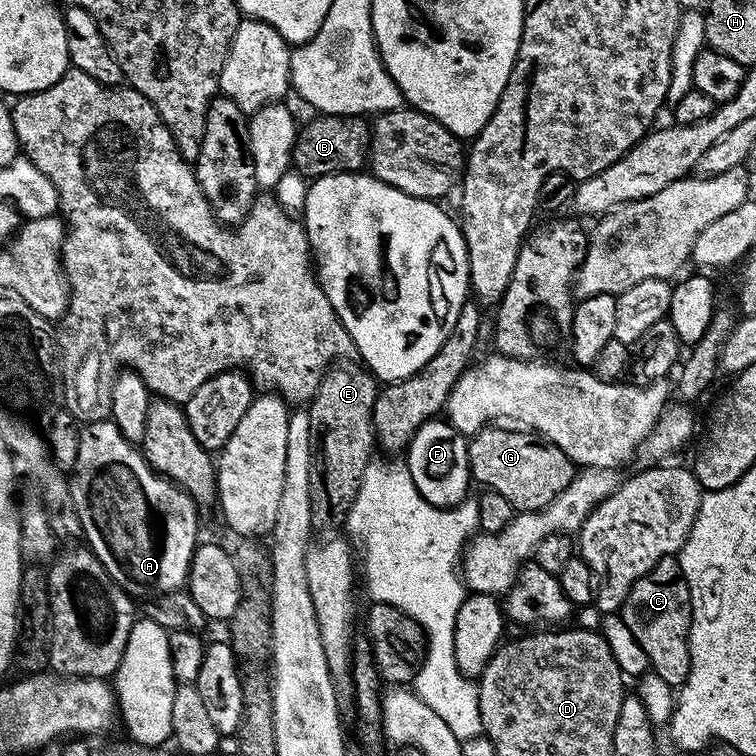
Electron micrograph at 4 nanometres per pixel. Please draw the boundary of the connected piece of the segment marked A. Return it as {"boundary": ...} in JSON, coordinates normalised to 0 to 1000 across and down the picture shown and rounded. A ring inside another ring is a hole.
{"boundary":[[[124,556],[112,560],[106,566],[106,578],[103,579],[103,606],[101,615],[95,618],[93,626],[93,639],[95,652],[98,653],[98,671],[103,673],[103,685],[108,690],[108,701],[111,702],[110,713],[114,716],[115,724],[120,725],[122,731],[130,738],[130,743],[135,743],[135,749],[140,754],[140,759],[146,759],[146,765],[151,765],[151,770],[156,770],[161,775],[161,780],[176,791],[202,791],[217,787],[225,782],[235,782],[242,779],[249,771],[249,755],[254,747],[254,734],[259,731],[265,709],[265,688],[259,684],[262,668],[242,646],[233,644],[225,635],[218,635],[210,624],[202,622],[196,612],[190,610],[189,597],[181,589],[173,587],[165,577],[156,569],[156,563],[149,556]]]}

